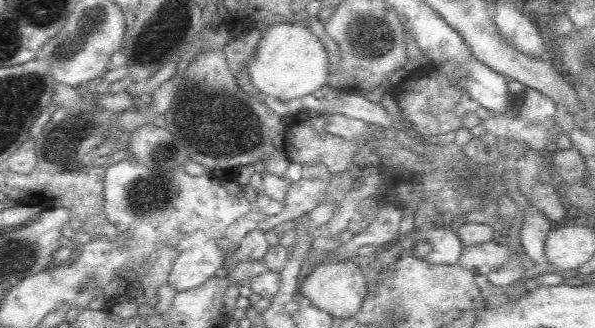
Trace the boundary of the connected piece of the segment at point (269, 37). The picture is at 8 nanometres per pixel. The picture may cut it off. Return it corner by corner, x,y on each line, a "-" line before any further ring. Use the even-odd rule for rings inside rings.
305,18
293,24
277,24
271,28
263,28
261,32
261,42
257,44
253,56
247,62
247,76
251,78
259,94
265,94
271,100
289,102
327,86
331,62
321,40
311,34

